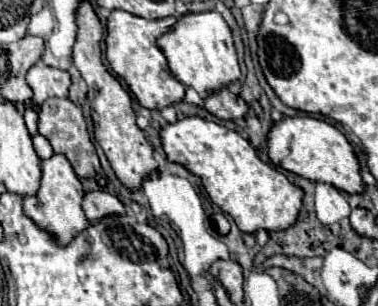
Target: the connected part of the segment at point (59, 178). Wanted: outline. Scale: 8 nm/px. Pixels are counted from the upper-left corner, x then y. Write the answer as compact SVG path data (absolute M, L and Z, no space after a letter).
M53 155L51 159L41 161L41 169L43 169L43 177L41 177L41 187L37 191L35 197L25 197L23 203L23 211L25 215L45 233L49 233L49 237L65 247L69 245L79 233L83 233L89 227L89 221L83 213L81 201L85 195L85 189L79 181L79 177L75 175L71 163L63 157L63 155Z

